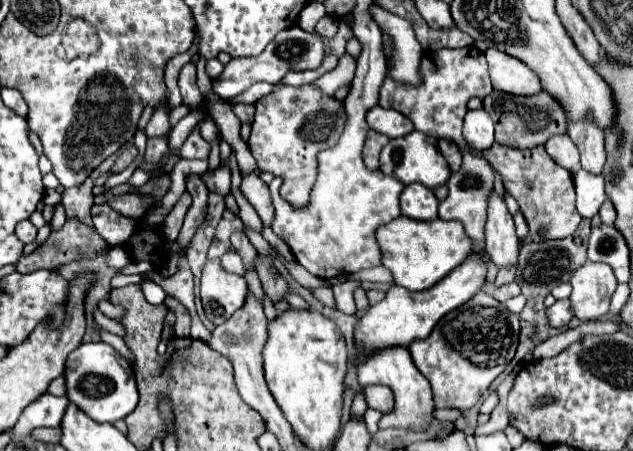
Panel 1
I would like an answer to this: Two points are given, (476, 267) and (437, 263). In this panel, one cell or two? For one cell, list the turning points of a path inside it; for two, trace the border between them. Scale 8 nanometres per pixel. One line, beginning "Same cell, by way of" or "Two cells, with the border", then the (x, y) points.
Two cells, with the border (394, 284), (413, 292), (428, 290), (430, 287), (435, 286), (436, 283), (439, 283), (440, 279), (447, 277), (456, 267), (465, 262), (475, 249)

